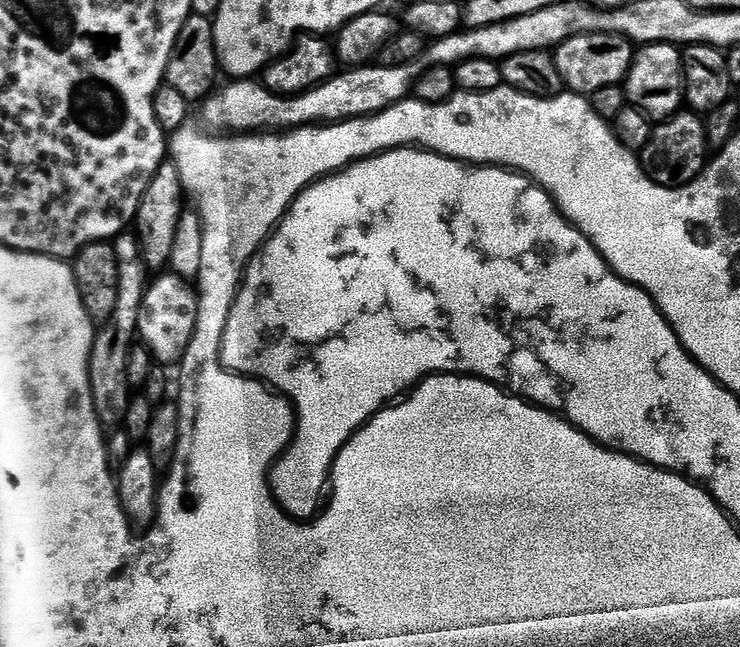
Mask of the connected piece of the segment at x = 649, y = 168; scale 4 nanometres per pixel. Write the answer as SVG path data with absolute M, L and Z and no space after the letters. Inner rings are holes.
M681 110L675 116L661 119L653 127L650 142L646 142L639 157L640 163L644 165L644 171L656 184L664 184L667 188L678 188L681 184L688 184L698 179L704 173L704 168L710 159L705 121L692 110Z

